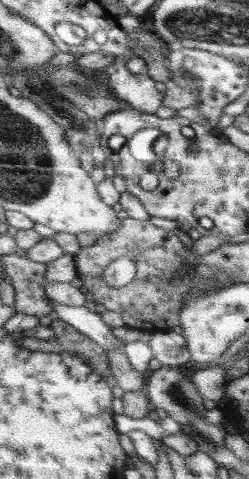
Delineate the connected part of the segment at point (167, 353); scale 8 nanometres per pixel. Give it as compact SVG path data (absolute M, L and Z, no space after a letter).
M181 330L154 332L150 346L164 366L187 367L195 360L188 338Z

